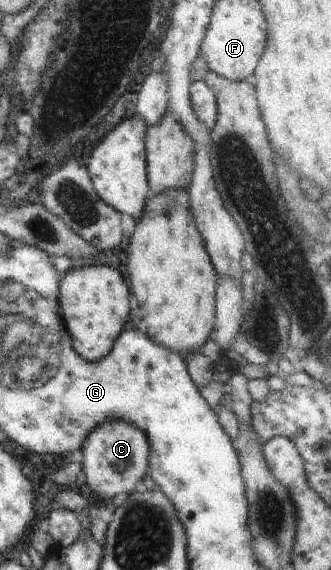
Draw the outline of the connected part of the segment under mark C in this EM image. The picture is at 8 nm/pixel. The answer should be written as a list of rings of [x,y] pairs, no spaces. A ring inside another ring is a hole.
[[[113,419],[90,430],[78,457],[89,488],[108,502],[117,502],[117,495],[132,493],[136,490],[135,484],[143,480],[148,472],[149,451],[149,441],[141,429],[130,422]]]

